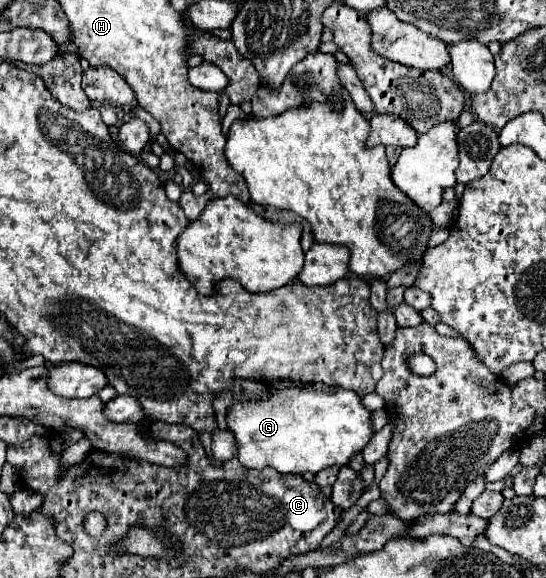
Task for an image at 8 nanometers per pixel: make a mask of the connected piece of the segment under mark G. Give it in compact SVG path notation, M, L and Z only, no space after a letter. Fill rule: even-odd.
M278 381L276 387L268 387L266 399L248 399L234 401L228 409L228 427L236 441L236 457L244 467L264 469L272 467L278 473L318 473L330 465L348 465L350 457L362 451L372 437L370 411L362 405L362 399L354 391L342 387L330 387L324 383L296 383L296 381Z

